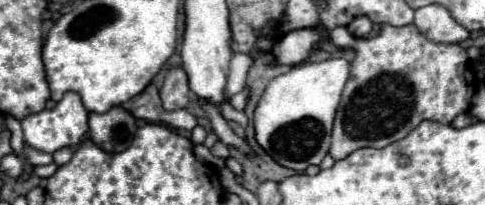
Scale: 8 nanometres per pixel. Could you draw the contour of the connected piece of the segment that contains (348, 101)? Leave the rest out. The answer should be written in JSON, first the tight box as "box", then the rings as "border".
{"box":[331,24,469,160],"border":[[[383,24],[381,32],[373,38],[355,40],[355,60],[351,62],[351,76],[345,84],[341,104],[337,108],[335,126],[333,126],[333,142],[331,156],[335,160],[343,160],[351,152],[359,148],[385,148],[401,138],[405,138],[419,122],[435,120],[441,124],[451,124],[453,118],[469,108],[469,58],[467,52],[459,44],[437,44],[427,40],[413,24],[409,26],[389,26]]]}

